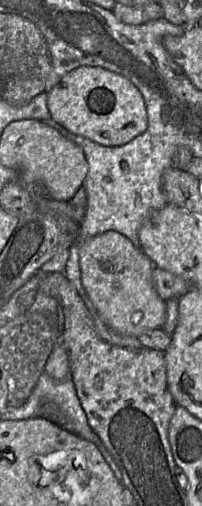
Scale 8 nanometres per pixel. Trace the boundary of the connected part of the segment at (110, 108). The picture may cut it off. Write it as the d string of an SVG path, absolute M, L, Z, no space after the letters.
M82 66L67 73L48 93L48 109L52 119L71 133L102 146L123 146L148 127L145 102L137 87L101 67Z

